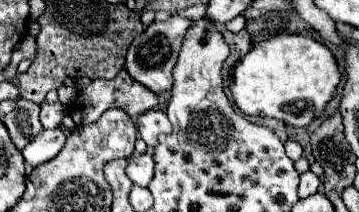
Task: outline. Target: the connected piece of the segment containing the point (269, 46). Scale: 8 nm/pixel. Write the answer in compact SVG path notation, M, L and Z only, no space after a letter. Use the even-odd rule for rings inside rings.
M281 34L255 44L233 68L231 94L237 108L247 116L269 116L283 120L289 126L303 128L311 124L311 115L323 114L333 98L341 72L331 50L299 34Z

